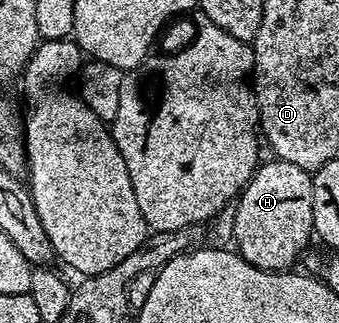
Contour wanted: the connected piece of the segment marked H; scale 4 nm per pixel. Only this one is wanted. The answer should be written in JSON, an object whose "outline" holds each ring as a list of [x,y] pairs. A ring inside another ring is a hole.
{"outline":[[[278,158],[260,163],[254,176],[244,186],[237,197],[235,208],[235,244],[240,256],[253,266],[266,272],[286,272],[300,263],[301,257],[308,251],[307,243],[313,240],[313,186],[312,173],[301,166],[293,166],[293,162],[285,162]]]}

